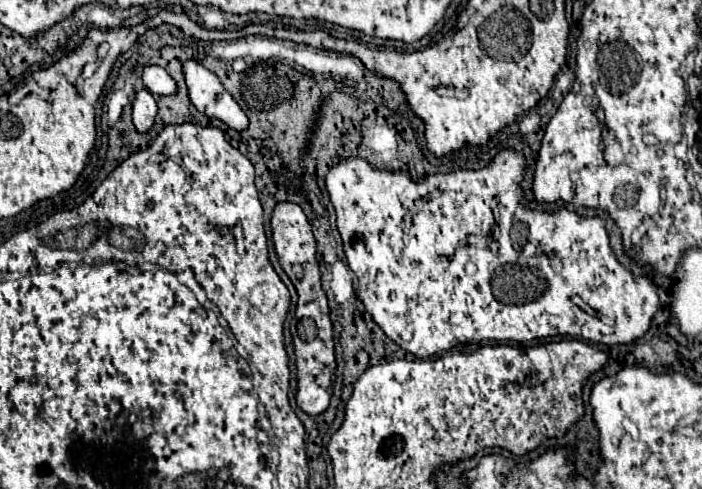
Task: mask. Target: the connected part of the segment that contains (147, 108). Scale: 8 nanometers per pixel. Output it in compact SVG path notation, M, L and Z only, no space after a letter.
M140 90L132 104L132 116L134 116L132 122L134 122L136 132L140 132L140 134L150 132L150 128L154 126L154 120L156 120L156 112L158 112L158 106L156 106L154 96L148 90Z

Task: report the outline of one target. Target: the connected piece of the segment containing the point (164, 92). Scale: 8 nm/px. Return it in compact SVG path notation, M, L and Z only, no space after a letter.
M160 66L158 70L154 70L154 82L144 82L144 86L152 94L160 94L160 96L172 96L176 92L176 80Z

